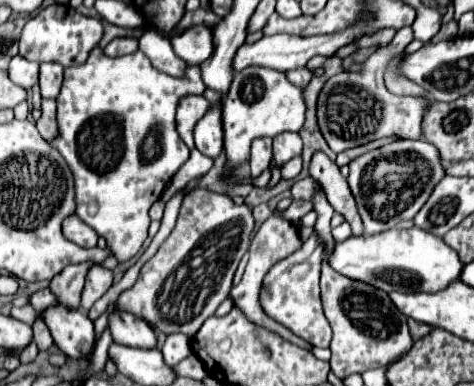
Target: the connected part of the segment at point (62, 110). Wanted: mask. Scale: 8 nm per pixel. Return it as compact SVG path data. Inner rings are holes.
M97 45L87 63L65 69L65 81L57 97L57 137L51 147L57 149L75 179L75 213L77 217L107 239L119 263L129 261L147 239L149 207L161 197L169 179L189 159L189 149L175 131L175 109L185 93L203 93L205 85L197 65L189 65L185 79L157 71L147 55L135 51L123 57L107 57Z

